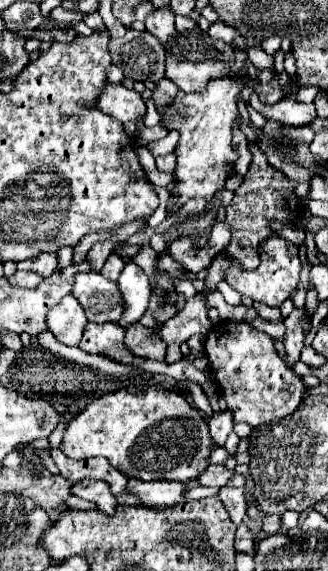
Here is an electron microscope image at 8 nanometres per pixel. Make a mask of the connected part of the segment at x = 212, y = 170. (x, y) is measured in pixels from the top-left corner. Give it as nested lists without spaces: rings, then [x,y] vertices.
[[[233,76],[213,78],[203,92],[197,94],[185,94],[179,90],[177,98],[171,106],[167,106],[165,120],[161,122],[169,130],[179,130],[181,138],[175,148],[177,154],[177,168],[175,178],[179,180],[179,186],[173,190],[173,194],[179,196],[179,204],[175,208],[169,208],[167,214],[177,212],[189,198],[205,198],[211,200],[215,190],[219,190],[225,184],[225,178],[229,176],[229,164],[237,160],[237,154],[231,146],[231,124],[239,116],[237,112],[237,96],[241,94],[243,84],[235,82]]]

